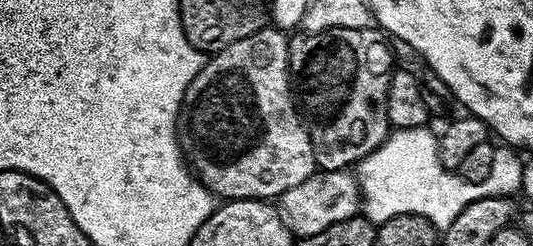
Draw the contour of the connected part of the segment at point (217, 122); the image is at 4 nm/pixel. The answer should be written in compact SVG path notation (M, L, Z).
M277 28L252 32L252 36L244 36L244 40L236 40L236 44L219 50L203 65L192 84L188 84L180 111L184 119L180 145L198 181L219 199L274 200L316 172L312 144L290 93L289 47L287 35Z

